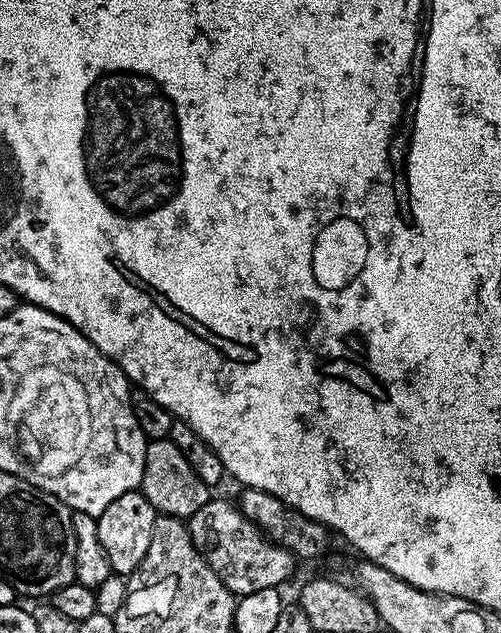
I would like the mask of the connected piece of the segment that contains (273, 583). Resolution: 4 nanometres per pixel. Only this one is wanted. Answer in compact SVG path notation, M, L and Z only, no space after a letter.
M210 498L206 506L202 506L188 517L188 533L202 558L222 578L224 585L239 598L246 594L254 594L254 590L270 590L280 588L292 576L298 567L298 561L287 548L268 539L259 528L254 526L240 513L239 507L228 500Z

